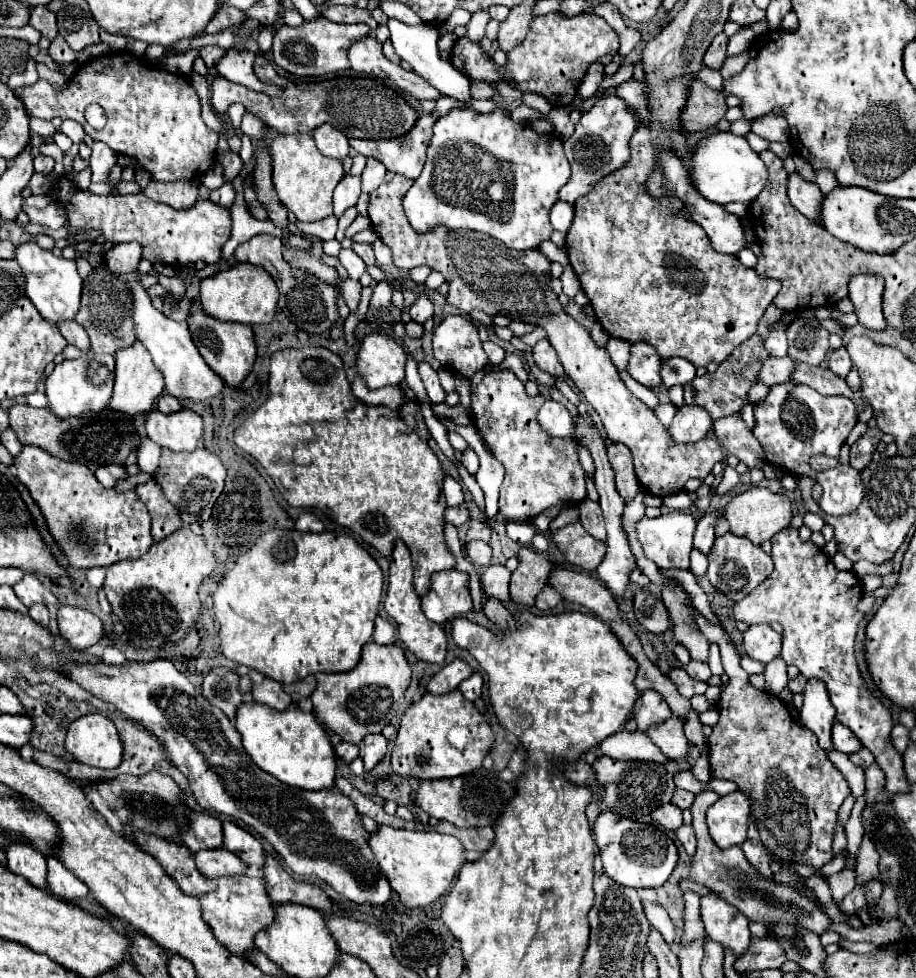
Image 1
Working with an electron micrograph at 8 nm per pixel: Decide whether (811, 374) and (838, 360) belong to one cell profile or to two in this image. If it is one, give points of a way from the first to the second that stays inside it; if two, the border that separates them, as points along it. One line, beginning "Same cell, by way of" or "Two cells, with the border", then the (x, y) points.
Two cells, with the border (824, 364), (828, 366), (828, 368), (831, 371), (834, 371), (835, 375), (845, 378)

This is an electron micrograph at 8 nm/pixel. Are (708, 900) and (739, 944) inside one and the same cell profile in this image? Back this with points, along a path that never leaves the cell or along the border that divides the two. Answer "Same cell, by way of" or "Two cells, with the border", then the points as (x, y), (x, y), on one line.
Same cell, by way of (710, 921)

